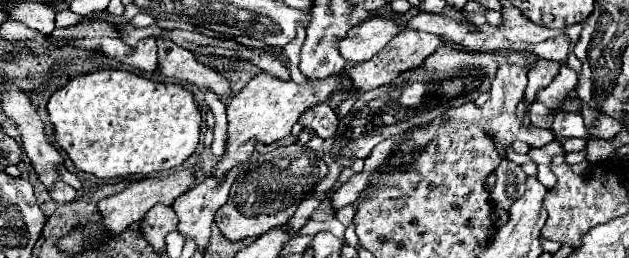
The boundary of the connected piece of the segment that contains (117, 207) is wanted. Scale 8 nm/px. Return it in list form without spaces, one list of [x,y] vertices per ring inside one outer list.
[[[175,169],[175,171],[169,171],[169,173],[163,173],[161,177],[149,177],[149,179],[143,179],[139,183],[133,183],[131,187],[127,187],[123,193],[117,193],[117,195],[111,195],[111,197],[105,197],[99,201],[99,211],[103,215],[103,227],[111,233],[111,235],[117,235],[121,231],[125,231],[131,223],[139,221],[145,217],[145,213],[157,205],[157,203],[163,203],[163,205],[171,205],[171,201],[175,197],[179,197],[181,193],[185,193],[187,189],[191,189],[195,185],[197,177],[191,173],[191,169]]]

